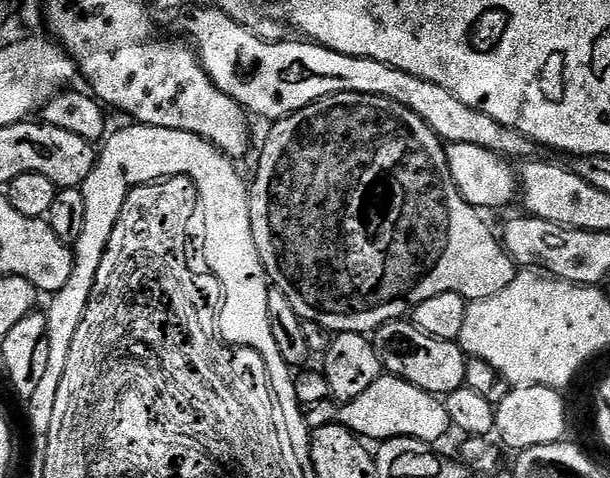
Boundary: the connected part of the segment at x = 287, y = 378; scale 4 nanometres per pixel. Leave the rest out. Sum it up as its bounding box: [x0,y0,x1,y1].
[27,122,312,458]

